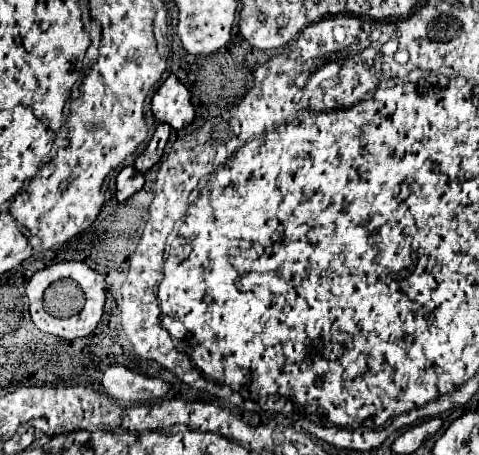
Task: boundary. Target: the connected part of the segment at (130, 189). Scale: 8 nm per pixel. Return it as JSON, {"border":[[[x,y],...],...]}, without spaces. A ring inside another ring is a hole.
{"border":[[[125,167],[119,175],[117,175],[117,199],[125,201],[131,195],[135,195],[139,189],[143,187],[143,175],[139,171],[135,171],[133,167]]]}

